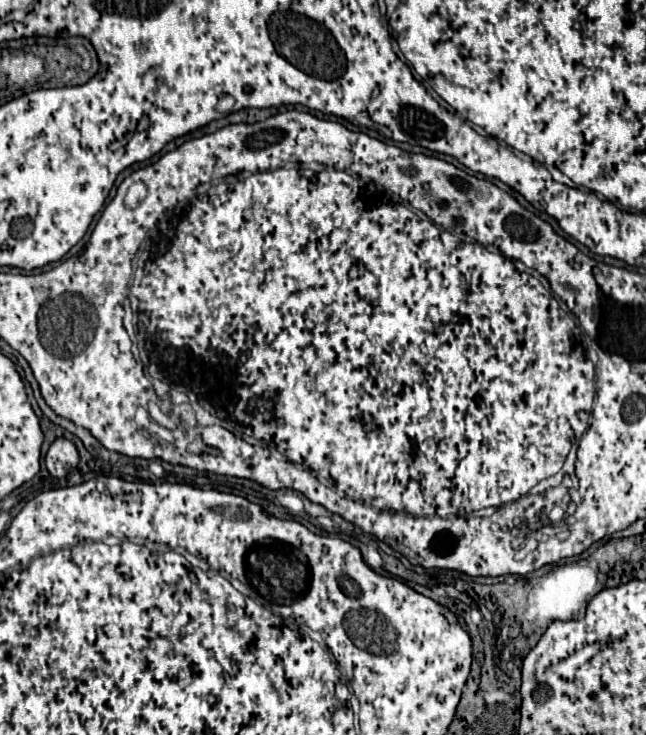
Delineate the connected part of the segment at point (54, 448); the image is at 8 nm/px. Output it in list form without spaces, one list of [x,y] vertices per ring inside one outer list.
[[[56,438],[56,440],[50,444],[44,462],[46,462],[46,468],[48,468],[50,476],[62,478],[62,476],[66,476],[72,468],[78,466],[78,450],[76,450],[76,446],[74,446],[70,440],[66,440],[66,438]]]

